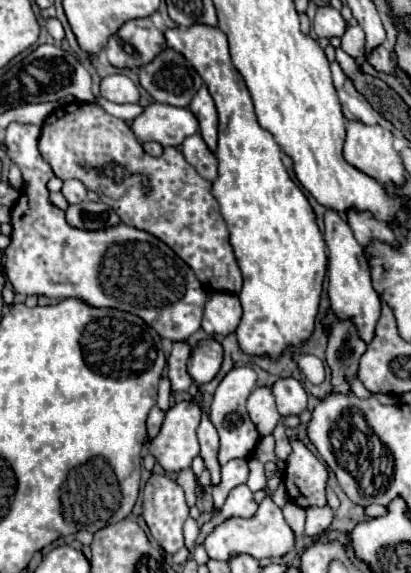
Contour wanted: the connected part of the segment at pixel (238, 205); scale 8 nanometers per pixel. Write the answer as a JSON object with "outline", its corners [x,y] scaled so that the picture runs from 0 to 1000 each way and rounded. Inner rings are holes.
{"outline":[[[467,44],[453,54],[443,47],[399,51],[399,65],[409,79],[438,89],[482,124],[482,131],[496,138],[535,204],[530,260],[526,260],[530,309],[516,319],[516,337],[555,393],[560,428],[569,435],[579,466],[594,483],[594,501],[579,515],[589,529],[589,543],[594,543],[589,560],[574,574],[579,602],[599,620],[633,620],[633,623],[647,620],[657,630],[676,630],[696,609],[735,606],[764,581],[764,564],[769,564],[779,515],[783,515],[783,494],[793,480],[793,459],[798,459],[793,424],[783,417],[783,407],[774,403],[764,368],[749,347],[735,340],[730,326],[715,323],[701,298],[686,288],[676,250],[623,211],[618,183],[599,155],[599,145],[560,106],[550,61],[530,47]]]}

